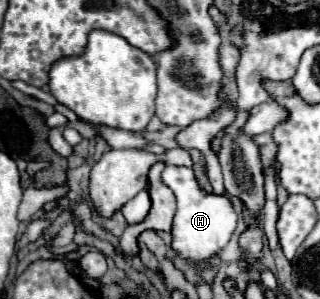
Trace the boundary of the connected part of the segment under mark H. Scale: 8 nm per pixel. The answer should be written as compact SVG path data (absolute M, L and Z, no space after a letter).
M165 166L161 182L165 182L165 186L169 186L177 198L177 212L171 226L171 248L177 252L179 258L193 264L201 274L209 266L209 260L223 250L223 246L235 232L237 214L233 210L233 204L227 196L215 196L203 192L191 168Z

